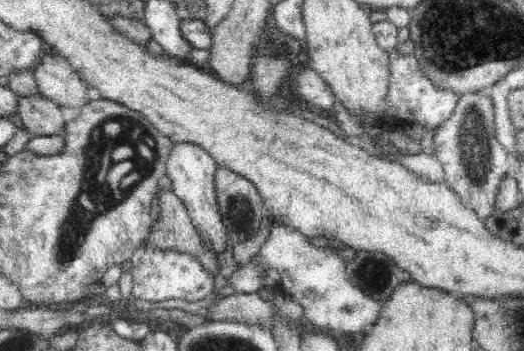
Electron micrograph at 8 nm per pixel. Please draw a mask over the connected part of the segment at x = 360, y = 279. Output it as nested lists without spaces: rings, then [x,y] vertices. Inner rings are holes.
[[[357,251],[356,256],[351,260],[345,261],[347,268],[347,275],[351,283],[355,287],[359,287],[361,291],[364,291],[367,295],[378,299],[379,301],[385,301],[389,299],[389,295],[393,293],[393,289],[399,282],[403,282],[409,279],[409,272],[403,271],[397,264],[389,259],[384,253],[378,251]]]

